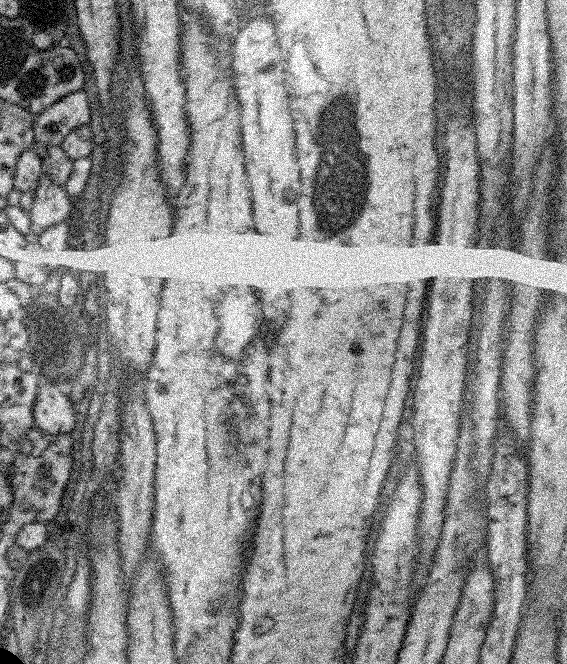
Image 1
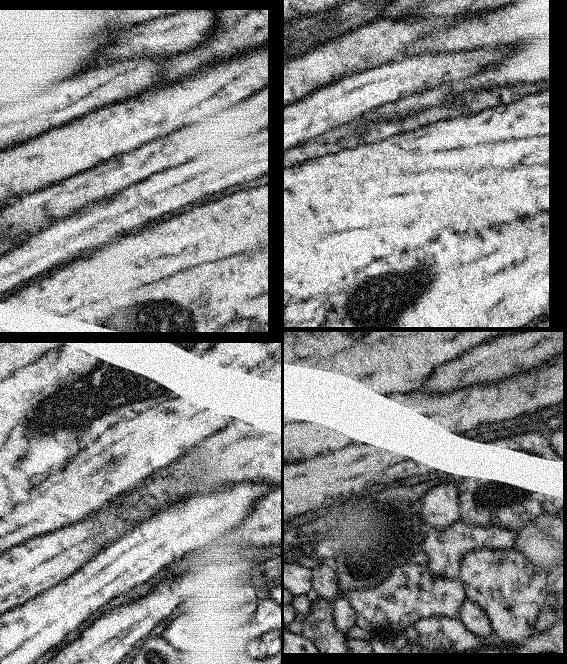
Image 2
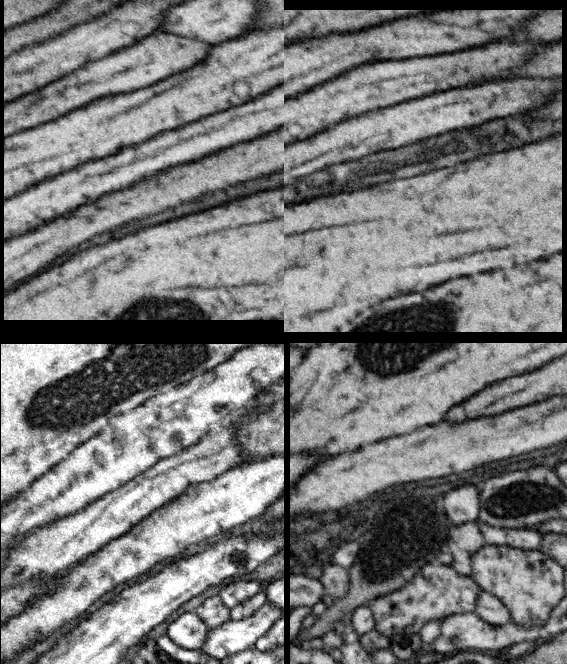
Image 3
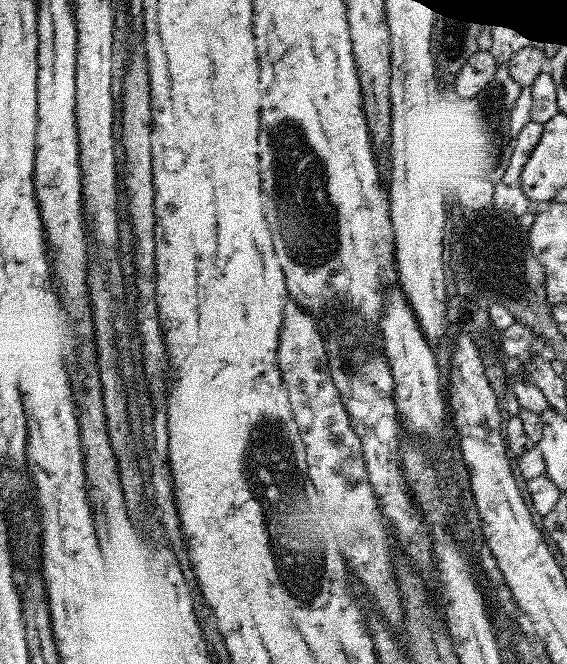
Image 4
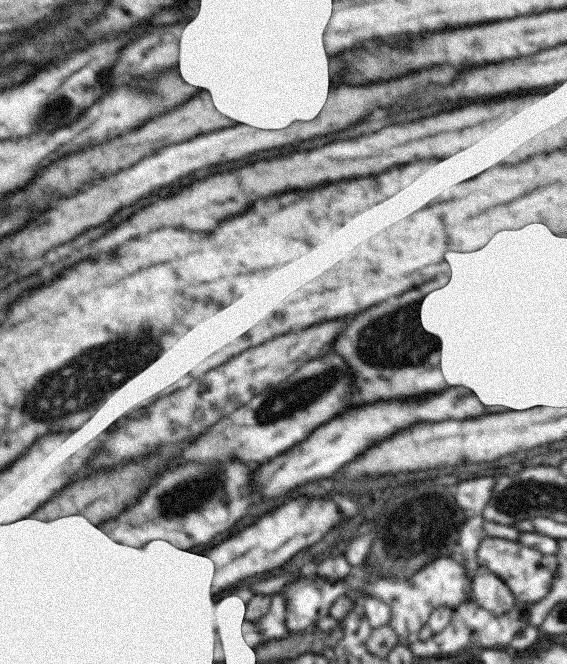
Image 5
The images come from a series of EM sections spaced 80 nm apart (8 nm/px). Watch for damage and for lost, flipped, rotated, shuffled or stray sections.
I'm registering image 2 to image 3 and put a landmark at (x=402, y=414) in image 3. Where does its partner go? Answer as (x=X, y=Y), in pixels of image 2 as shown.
(x=399, y=368)

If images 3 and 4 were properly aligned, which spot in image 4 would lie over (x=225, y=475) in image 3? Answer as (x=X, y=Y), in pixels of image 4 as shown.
(x=399, y=418)

